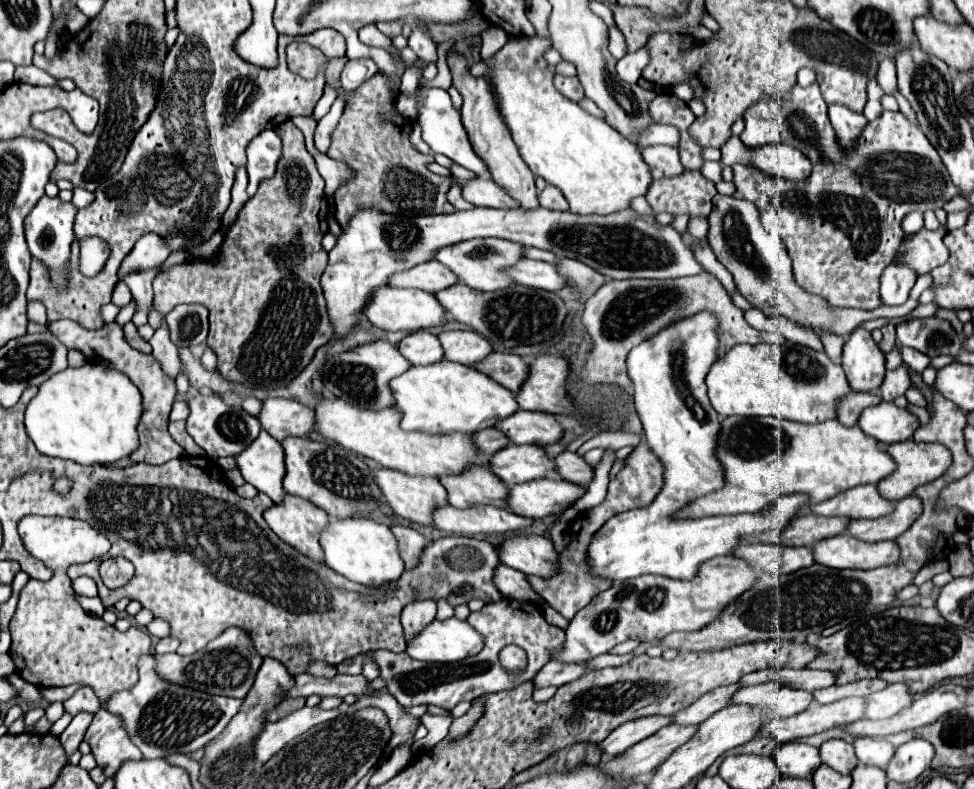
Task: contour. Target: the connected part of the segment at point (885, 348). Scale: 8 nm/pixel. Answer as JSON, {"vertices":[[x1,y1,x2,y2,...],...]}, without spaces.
{"vertices":[[883,328,883,340,879,342,881,352,889,352,895,346,895,330,893,328]]}

